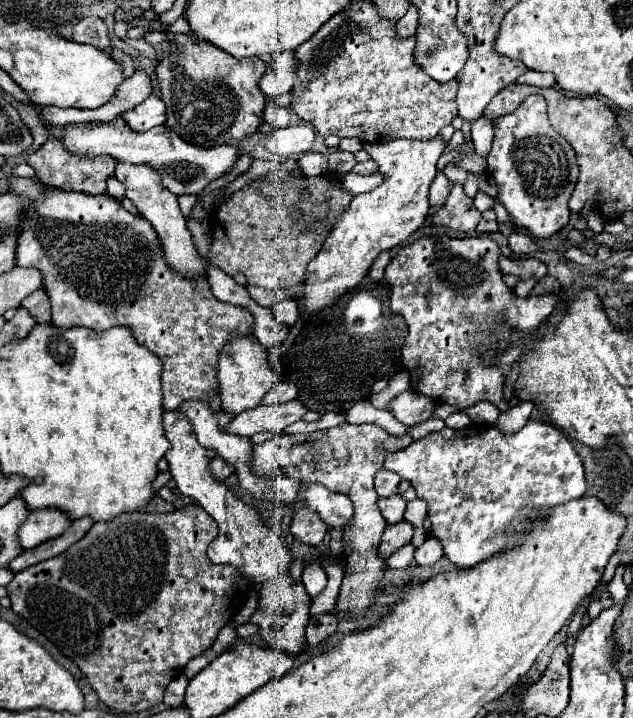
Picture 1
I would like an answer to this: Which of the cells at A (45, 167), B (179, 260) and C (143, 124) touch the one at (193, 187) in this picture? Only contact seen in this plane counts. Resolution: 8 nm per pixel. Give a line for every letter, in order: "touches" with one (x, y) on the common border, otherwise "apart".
A: touches (84, 157)
B: touches (153, 170)
C: touches (139, 130)

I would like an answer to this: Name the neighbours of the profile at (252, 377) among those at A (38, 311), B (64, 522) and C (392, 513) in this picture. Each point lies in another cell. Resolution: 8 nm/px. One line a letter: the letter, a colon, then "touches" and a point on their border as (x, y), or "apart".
A: apart
B: apart
C: apart

